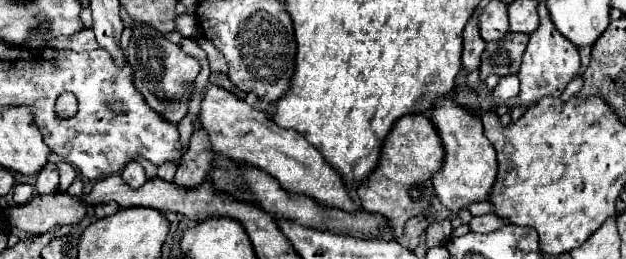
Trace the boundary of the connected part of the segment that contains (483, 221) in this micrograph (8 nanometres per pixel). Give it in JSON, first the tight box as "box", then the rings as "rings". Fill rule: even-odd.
{"box":[467,214,507,234],"rings":[[[485,214],[485,216],[473,216],[467,226],[469,226],[471,232],[487,234],[487,232],[493,232],[493,230],[505,226],[505,224],[507,224],[507,222],[501,220],[499,216],[495,216],[495,214]]]}

